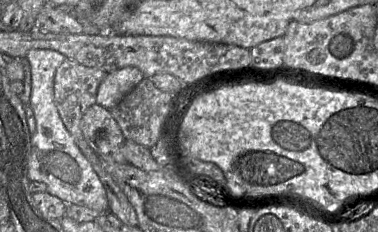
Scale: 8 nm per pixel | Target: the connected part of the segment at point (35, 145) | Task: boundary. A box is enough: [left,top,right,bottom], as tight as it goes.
[26,48,109,212]

